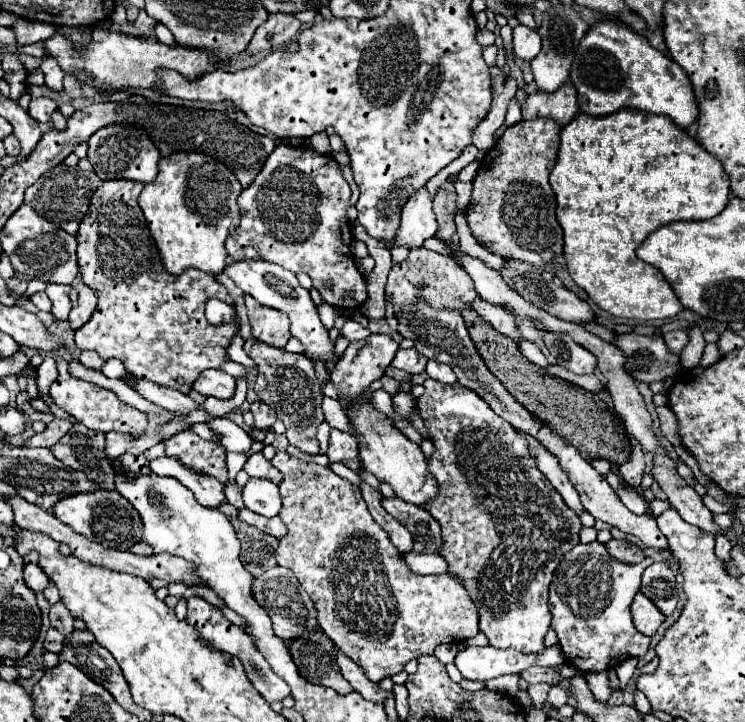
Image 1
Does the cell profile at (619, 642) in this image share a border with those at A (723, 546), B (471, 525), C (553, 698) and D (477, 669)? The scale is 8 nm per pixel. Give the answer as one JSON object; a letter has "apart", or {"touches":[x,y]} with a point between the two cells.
{"A":"apart","B":{"touches":[551,581]},"C":"apart","D":{"touches":[562,652]}}

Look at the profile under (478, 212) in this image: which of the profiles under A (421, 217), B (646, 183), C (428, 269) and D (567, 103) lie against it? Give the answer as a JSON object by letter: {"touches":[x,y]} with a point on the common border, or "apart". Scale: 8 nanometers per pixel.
{"A":"apart","B":{"touches":[554,192]},"C":"apart","D":{"touches":[545,118]}}

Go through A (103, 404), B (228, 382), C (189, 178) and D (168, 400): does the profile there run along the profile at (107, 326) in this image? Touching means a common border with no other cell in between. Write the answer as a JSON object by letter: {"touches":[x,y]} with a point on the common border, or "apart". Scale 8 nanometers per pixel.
{"A":"apart","B":{"touches":[200,373]},"C":{"touches":[158,250]},"D":{"touches":[161,385]}}

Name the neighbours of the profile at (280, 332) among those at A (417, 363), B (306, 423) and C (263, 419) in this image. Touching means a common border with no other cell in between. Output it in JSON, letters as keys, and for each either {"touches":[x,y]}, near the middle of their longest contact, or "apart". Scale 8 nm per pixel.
{"A":"apart","B":{"touches":[268,343]},"C":"apart"}

